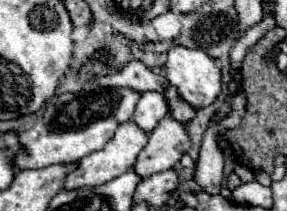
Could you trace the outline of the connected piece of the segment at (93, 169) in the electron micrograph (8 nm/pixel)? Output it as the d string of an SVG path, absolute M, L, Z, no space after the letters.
M133 122L121 124L115 130L115 136L105 144L103 150L93 152L89 156L85 156L83 160L79 160L77 168L65 176L63 190L77 190L77 188L85 188L85 186L99 186L99 184L105 184L109 180L117 178L119 174L125 174L135 164L135 158L145 148L145 144L147 144L147 134L141 128L137 128Z

